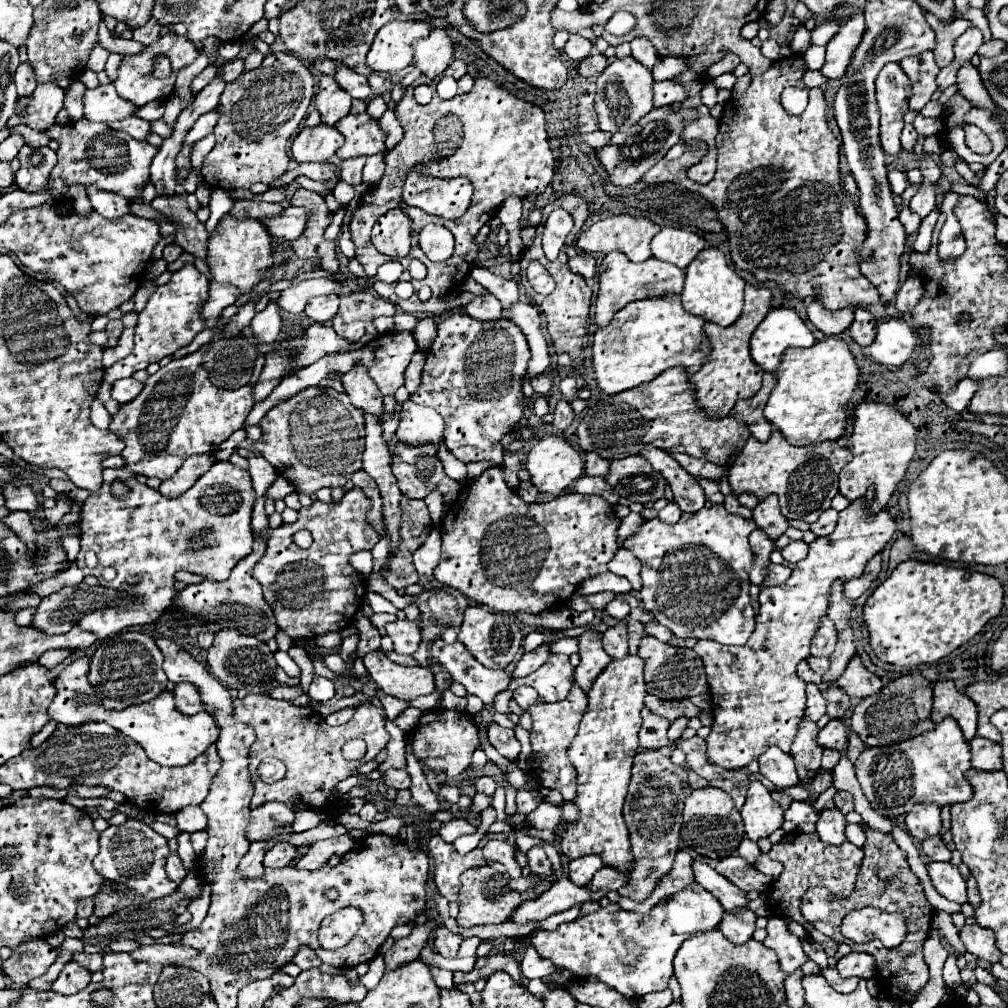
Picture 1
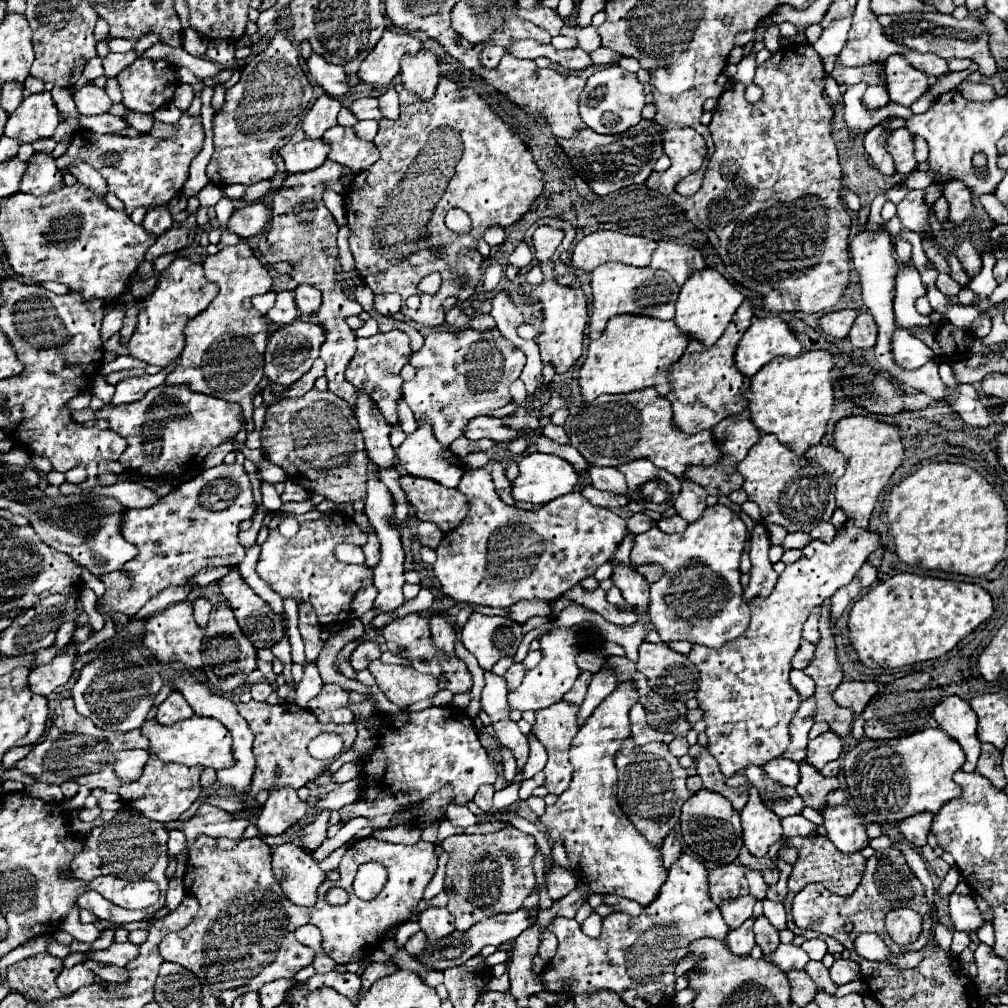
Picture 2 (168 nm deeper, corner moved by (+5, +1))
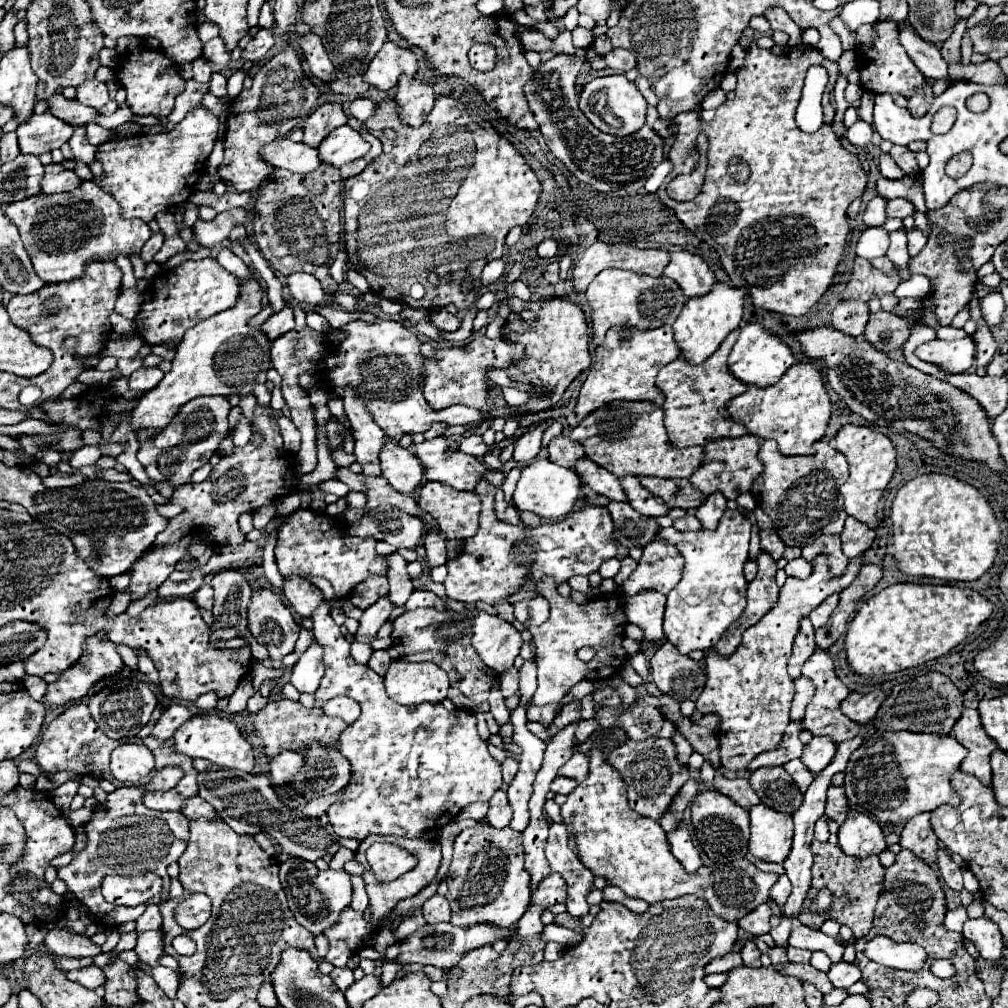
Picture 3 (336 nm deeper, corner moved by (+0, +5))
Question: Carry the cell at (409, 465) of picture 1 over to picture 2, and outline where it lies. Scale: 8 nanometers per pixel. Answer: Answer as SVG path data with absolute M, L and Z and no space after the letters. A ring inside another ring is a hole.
M403 475L399 483L417 519L435 523L443 533L459 527L469 511L469 501L465 501L465 495L461 495L459 489L447 489L431 479L411 475Z

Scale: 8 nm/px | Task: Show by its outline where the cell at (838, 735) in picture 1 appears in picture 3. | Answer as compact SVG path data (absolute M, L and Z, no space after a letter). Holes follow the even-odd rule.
M812 737L804 747L802 761L812 773L820 773L836 755L836 743L830 737Z

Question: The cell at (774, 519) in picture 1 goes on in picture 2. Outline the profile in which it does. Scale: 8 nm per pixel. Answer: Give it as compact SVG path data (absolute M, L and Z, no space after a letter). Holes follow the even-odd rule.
M757 523L751 535L751 581L743 591L743 599L749 603L753 597L769 597L779 575L773 571L773 565L767 557L771 543L769 543L769 535L763 523Z

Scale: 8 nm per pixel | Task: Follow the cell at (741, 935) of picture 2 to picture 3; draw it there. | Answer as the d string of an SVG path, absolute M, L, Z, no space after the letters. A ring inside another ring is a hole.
M748 937L746 939L746 943L744 943L744 947L742 947L742 959L744 959L744 963L748 965L748 967L760 967L762 963L760 963L760 951L758 951L758 947L756 947L756 941L754 941L754 937Z

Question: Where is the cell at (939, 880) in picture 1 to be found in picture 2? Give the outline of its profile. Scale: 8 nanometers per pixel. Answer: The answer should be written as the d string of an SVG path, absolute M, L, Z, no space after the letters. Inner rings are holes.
M953 893L951 901L949 901L949 913L951 913L955 931L963 931L969 935L985 925L985 919L981 917L975 901L969 895Z

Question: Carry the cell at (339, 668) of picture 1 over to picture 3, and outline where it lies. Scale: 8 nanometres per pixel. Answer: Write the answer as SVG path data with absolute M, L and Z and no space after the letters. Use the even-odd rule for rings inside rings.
M284 579L284 595L294 607L294 611L302 617L312 617L314 609L318 609L324 601L324 593L310 579Z

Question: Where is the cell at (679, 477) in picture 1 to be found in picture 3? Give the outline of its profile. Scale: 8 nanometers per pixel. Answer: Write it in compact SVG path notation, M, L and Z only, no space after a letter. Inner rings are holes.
M716 491L716 493L710 493L700 507L696 507L696 517L700 519L700 523L706 527L706 529L714 529L722 517L726 509L726 497Z

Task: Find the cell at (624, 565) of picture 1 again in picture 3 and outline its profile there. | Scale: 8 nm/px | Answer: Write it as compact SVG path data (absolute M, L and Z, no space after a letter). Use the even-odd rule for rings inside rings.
M644 589L636 595L632 595L626 601L624 615L628 619L628 623L638 625L644 631L646 641L664 641L664 633L662 633L662 615L664 615L664 605L666 605L666 597L654 589Z

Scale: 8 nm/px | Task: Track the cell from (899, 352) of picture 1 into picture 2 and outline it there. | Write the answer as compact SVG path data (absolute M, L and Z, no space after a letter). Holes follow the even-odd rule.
M899 327L893 335L893 357L901 367L917 369L931 361L933 353L923 341L919 341L917 337L909 335L909 331Z

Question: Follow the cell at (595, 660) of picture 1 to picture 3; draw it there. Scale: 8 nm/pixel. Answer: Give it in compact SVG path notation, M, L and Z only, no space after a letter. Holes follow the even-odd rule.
M570 701L570 703L566 703L562 709L560 709L560 713L556 715L556 719L552 721L552 724L548 727L548 733L552 734L552 732L556 732L556 729L562 729L562 727L566 727L566 723L570 723L570 721L576 721L580 717L580 701Z

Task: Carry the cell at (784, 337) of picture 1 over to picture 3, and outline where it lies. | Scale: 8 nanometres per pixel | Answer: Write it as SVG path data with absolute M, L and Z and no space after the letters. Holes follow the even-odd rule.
M748 323L732 347L732 353L728 357L728 367L734 373L734 377L738 377L742 383L768 387L768 385L776 383L784 375L784 371L790 365L794 365L794 361L796 359L794 359L790 347L778 335L764 329L760 323Z

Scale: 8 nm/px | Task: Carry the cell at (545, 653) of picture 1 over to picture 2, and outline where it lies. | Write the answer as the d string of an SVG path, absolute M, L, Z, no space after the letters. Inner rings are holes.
M513 663L513 665L509 667L509 671L505 673L505 681L507 681L507 689L509 689L509 691L517 689L517 687L521 685L523 677L525 677L525 669L523 669L523 663Z

